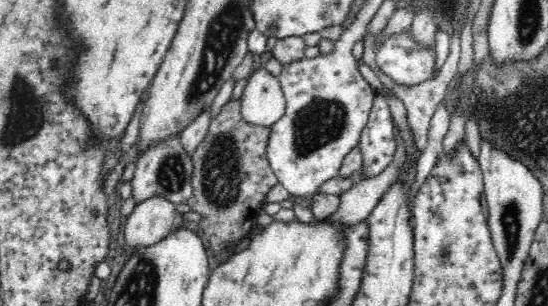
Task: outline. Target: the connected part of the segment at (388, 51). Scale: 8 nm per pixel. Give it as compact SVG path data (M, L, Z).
M409 32L393 35L375 52L375 67L398 84L419 84L431 78L435 55L421 49Z

